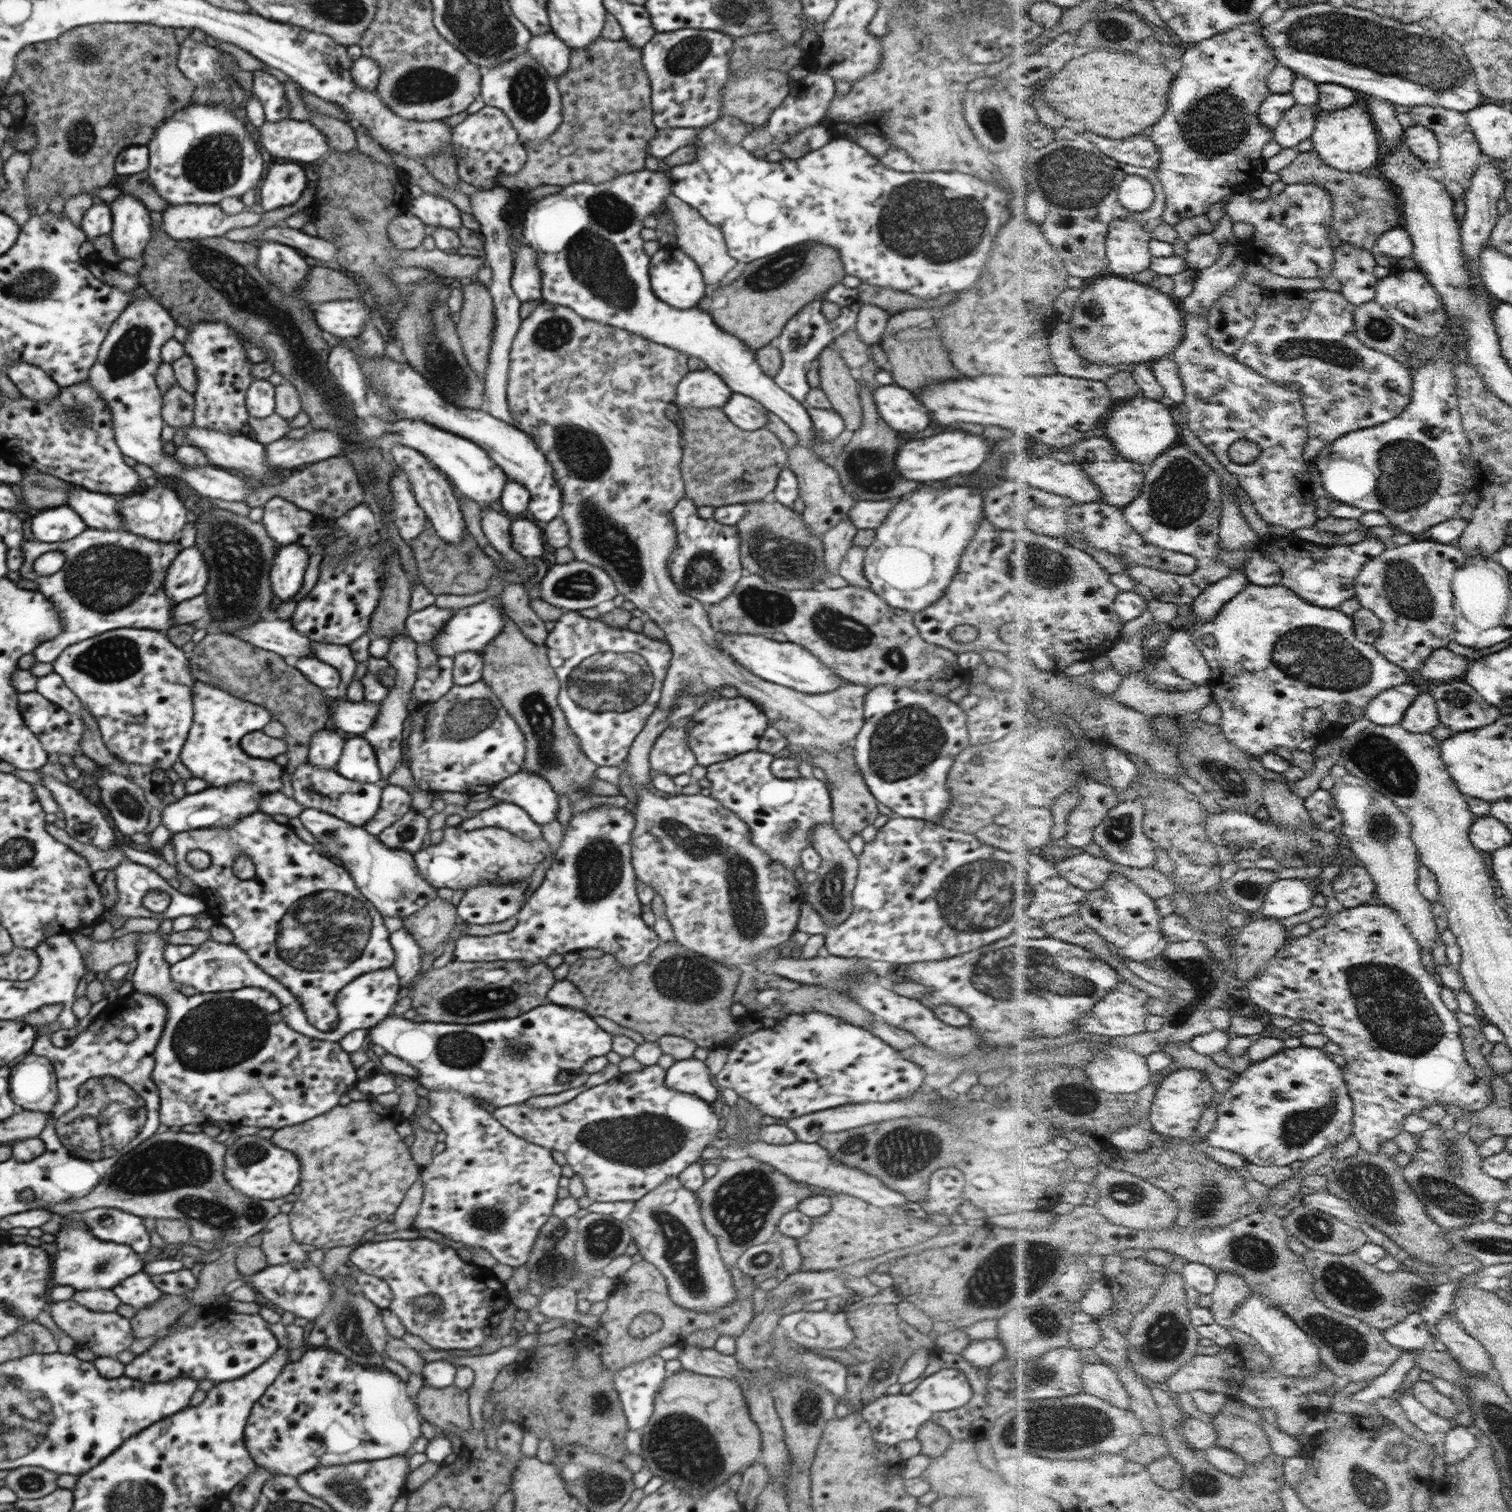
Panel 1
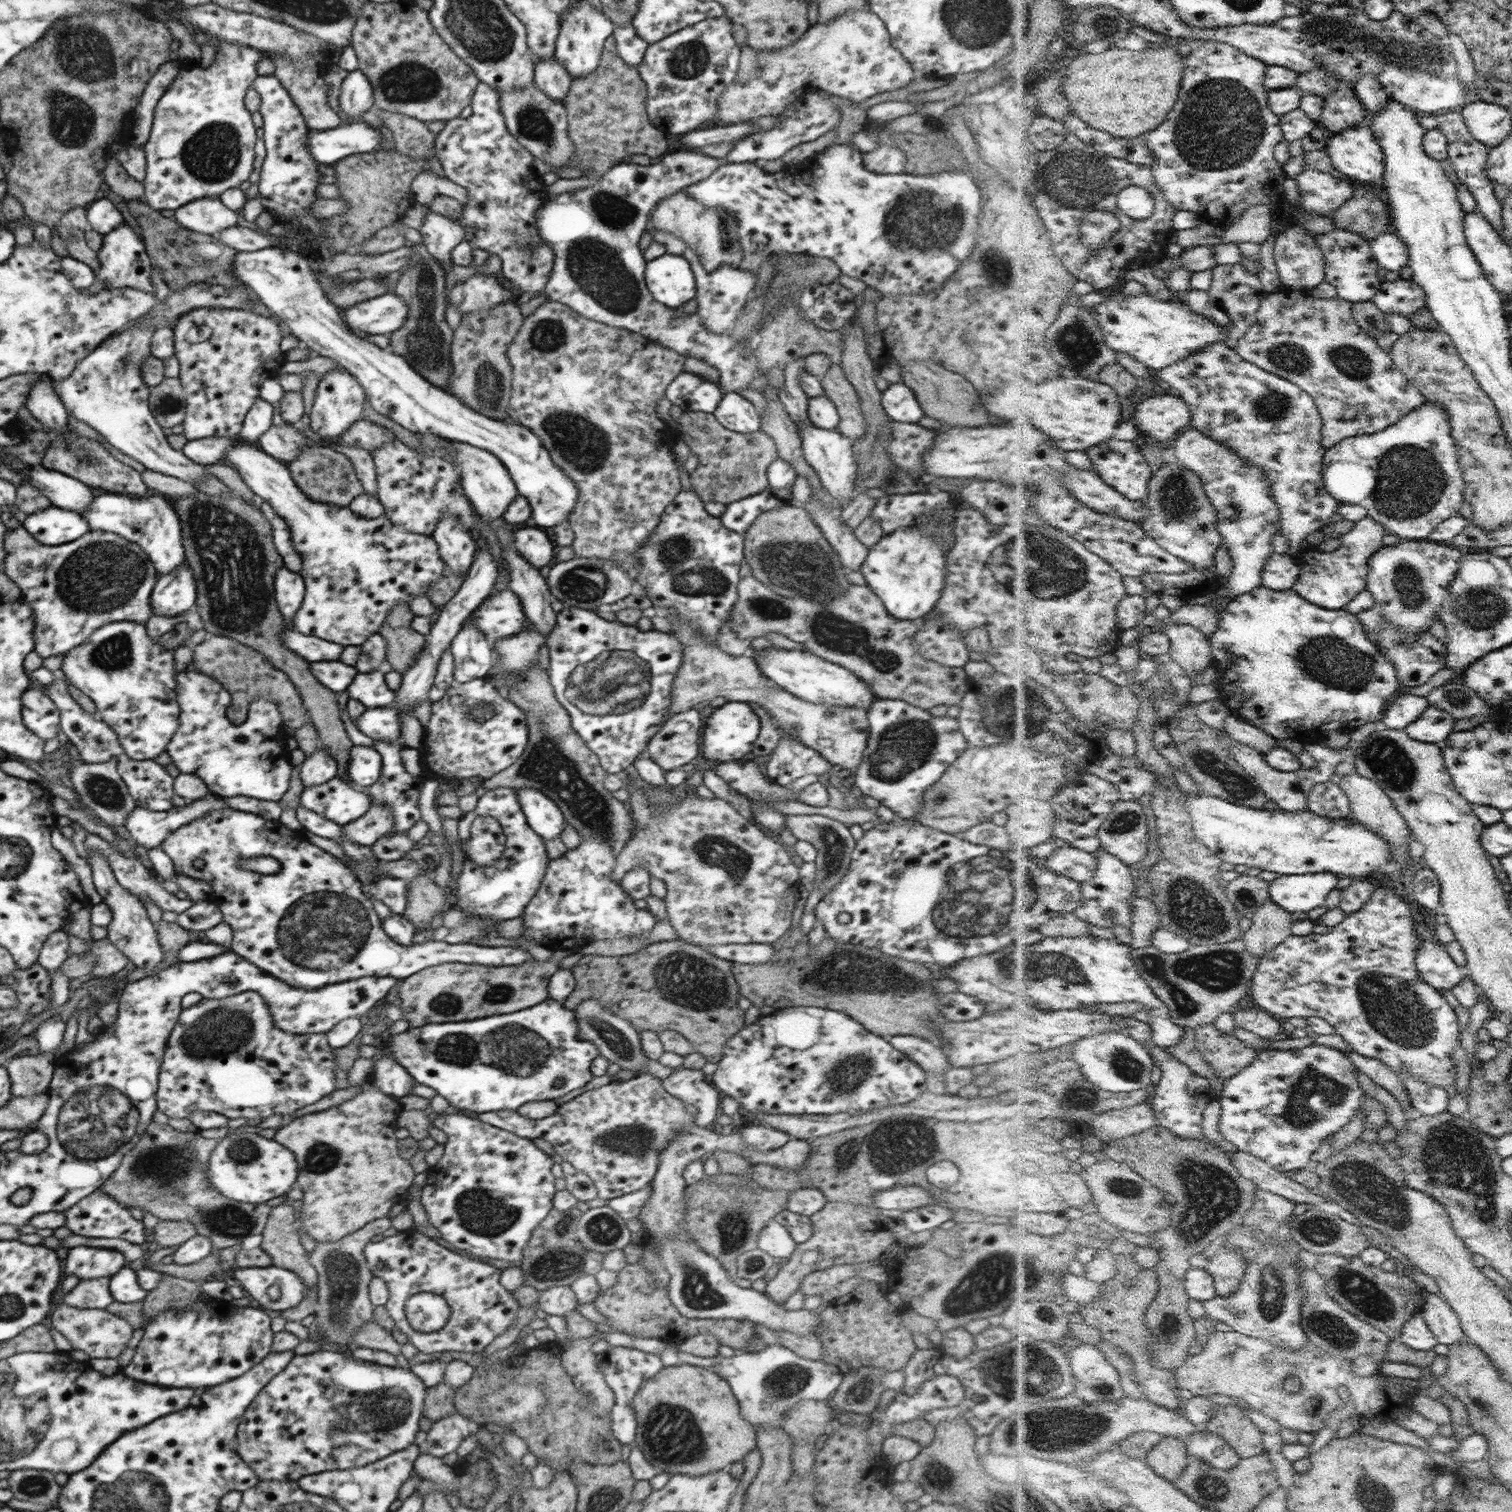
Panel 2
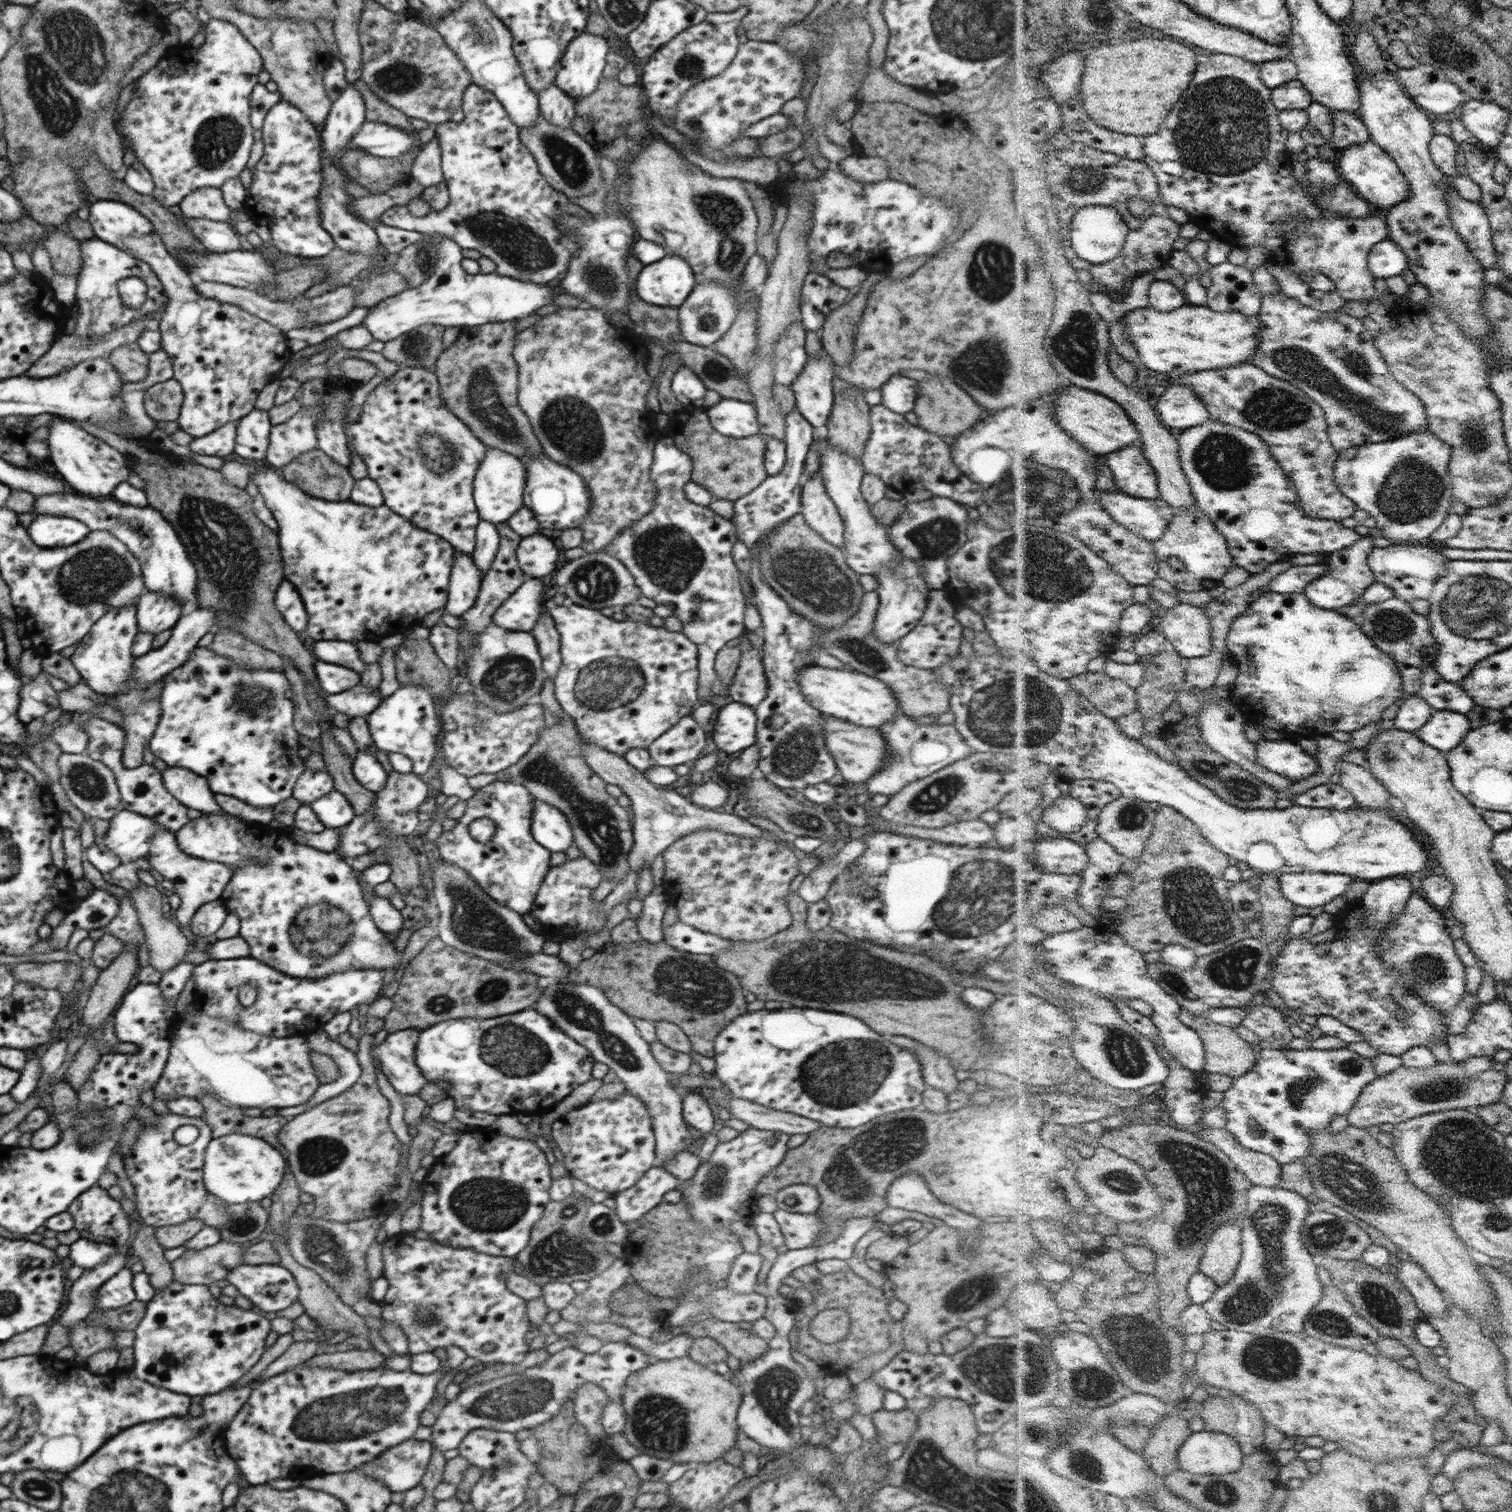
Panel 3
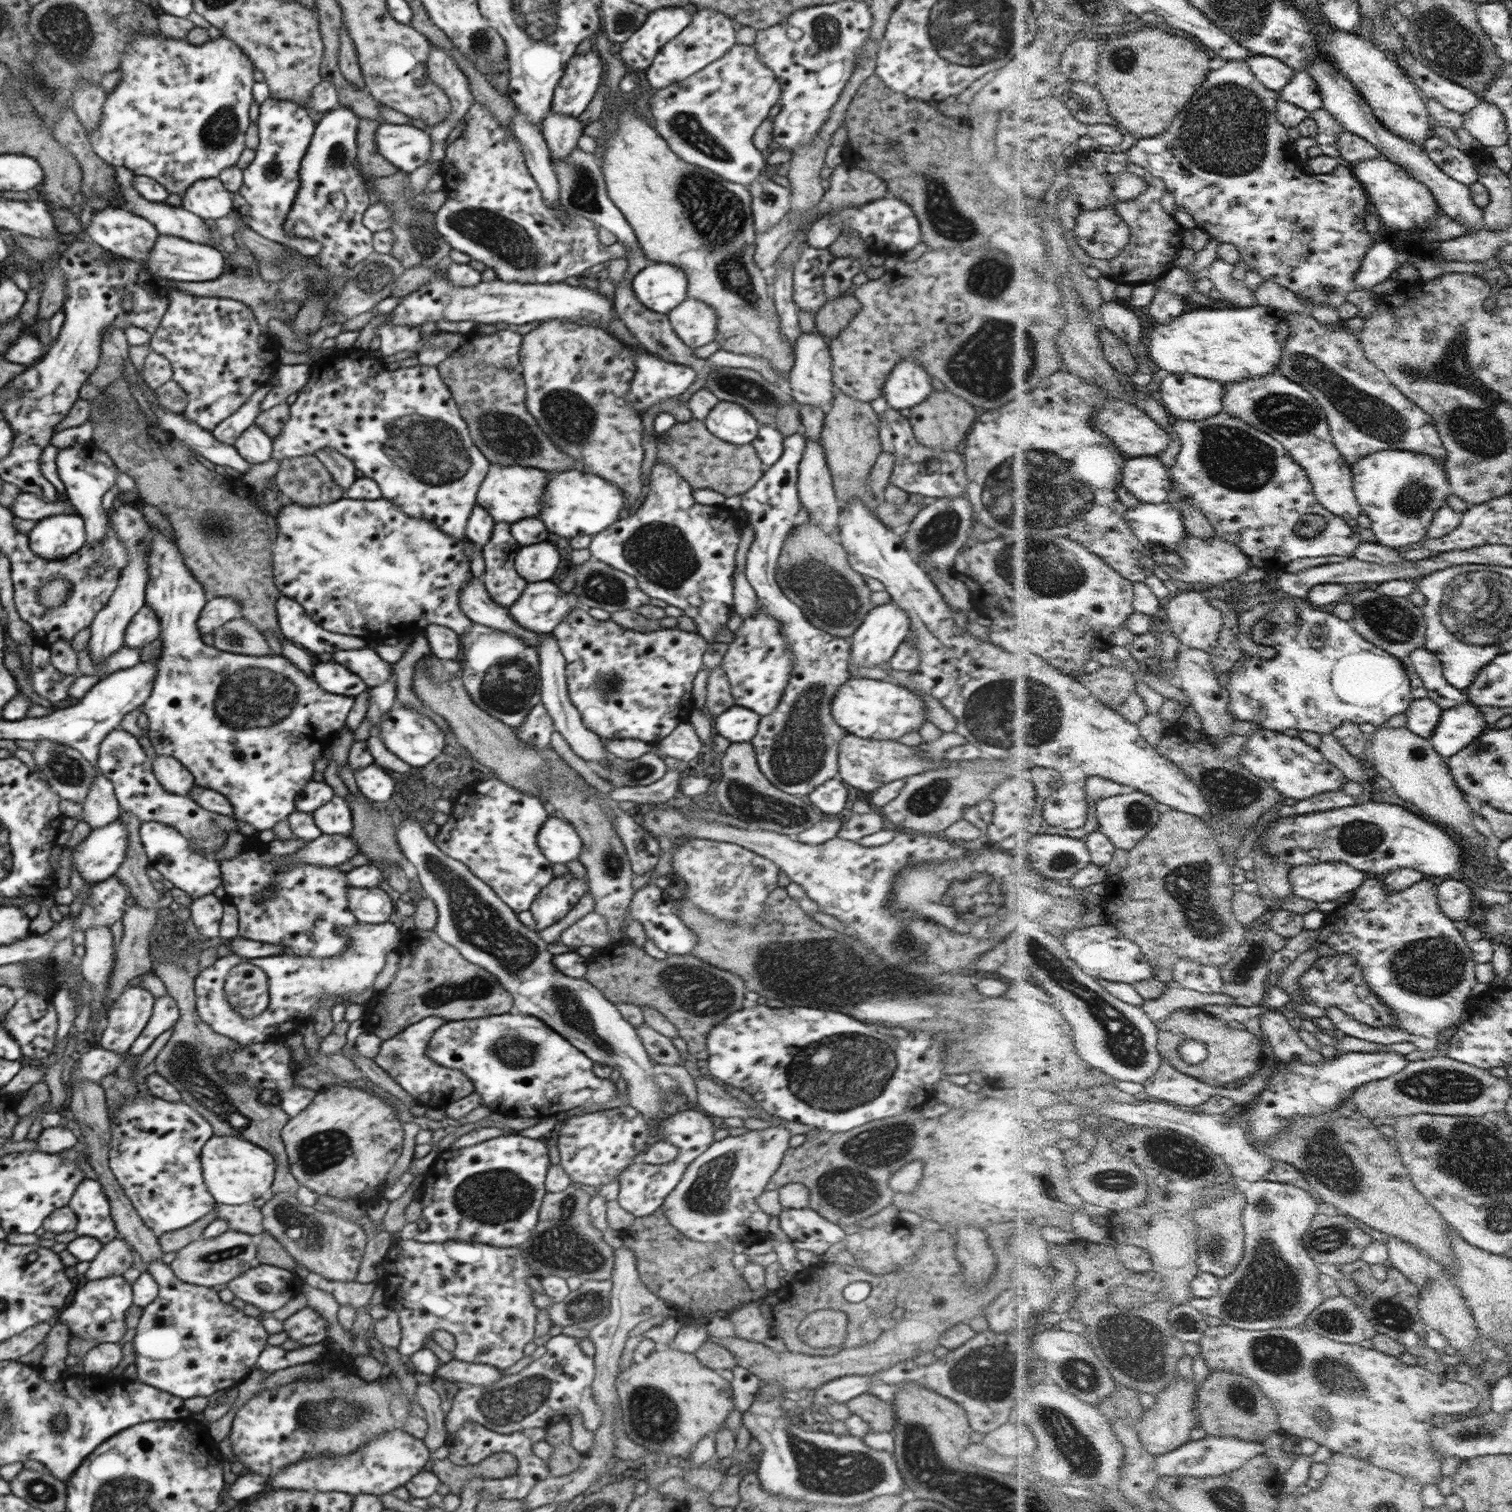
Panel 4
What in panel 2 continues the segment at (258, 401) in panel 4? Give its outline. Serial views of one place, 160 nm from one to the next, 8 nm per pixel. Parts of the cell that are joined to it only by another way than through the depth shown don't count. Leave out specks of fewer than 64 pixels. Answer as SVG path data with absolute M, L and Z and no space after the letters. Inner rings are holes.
M200 438L188 441L182 452L194 462L205 465L222 462L225 452L236 444L235 438Z

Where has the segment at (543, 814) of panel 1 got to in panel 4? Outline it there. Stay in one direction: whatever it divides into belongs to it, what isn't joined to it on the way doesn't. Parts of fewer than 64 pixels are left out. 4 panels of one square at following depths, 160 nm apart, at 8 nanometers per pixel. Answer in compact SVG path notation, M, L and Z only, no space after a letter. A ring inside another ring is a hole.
M549 812L549 817L538 833L542 854L551 864L568 864L581 855L582 839L566 819Z

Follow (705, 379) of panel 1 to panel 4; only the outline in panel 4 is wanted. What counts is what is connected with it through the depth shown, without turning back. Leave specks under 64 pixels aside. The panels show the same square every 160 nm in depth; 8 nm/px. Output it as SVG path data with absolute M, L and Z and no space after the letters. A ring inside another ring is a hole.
M636 345L630 347L633 347L636 372L629 393L626 393L625 397L638 415L641 416L648 408L656 406L660 400L681 395L695 381L696 371L693 367L666 362L646 351L644 347L637 347Z

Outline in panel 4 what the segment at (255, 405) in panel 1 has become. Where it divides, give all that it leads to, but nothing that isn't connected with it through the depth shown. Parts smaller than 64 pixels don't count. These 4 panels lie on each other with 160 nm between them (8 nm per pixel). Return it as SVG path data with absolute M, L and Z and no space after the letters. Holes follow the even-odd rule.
M249 426L234 443L240 456L251 464L260 464L272 458L272 439L259 426Z

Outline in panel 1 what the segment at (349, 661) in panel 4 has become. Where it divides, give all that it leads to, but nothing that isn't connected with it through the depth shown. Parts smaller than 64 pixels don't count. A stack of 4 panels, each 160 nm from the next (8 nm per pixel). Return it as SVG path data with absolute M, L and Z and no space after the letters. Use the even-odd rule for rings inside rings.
M275 619L251 623L243 626L234 635L250 646L256 646L280 657L312 657L312 641L306 639L292 626L290 620Z

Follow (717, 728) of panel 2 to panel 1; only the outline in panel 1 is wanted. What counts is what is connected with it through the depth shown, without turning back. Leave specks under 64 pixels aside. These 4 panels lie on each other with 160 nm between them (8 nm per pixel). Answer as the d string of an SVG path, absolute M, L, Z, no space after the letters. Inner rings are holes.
M744 697L724 699L707 703L690 717L687 739L697 764L709 767L716 762L734 758L739 754L758 748L761 736L768 728L768 718L762 710Z

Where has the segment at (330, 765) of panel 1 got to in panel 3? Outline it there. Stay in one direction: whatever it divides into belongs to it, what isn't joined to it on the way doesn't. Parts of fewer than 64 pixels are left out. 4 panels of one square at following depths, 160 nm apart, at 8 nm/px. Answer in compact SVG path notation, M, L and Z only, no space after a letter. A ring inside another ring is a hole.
M306 768L306 771L297 779L293 797L297 798L302 805L309 805L334 790L330 773L326 770L312 771L312 769Z

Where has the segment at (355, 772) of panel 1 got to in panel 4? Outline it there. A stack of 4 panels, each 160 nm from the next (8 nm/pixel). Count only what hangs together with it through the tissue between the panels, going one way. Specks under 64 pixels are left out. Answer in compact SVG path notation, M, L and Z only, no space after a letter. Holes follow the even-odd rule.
M372 763L362 766L362 769L356 771L355 777L358 790L369 800L384 805L392 798L395 791L395 778L388 770Z

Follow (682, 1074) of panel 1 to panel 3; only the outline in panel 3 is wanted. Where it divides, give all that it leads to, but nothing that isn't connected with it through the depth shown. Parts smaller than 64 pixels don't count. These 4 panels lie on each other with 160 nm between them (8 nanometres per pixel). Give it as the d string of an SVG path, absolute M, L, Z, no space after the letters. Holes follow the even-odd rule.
M686 1089L683 1098L683 1118L701 1137L713 1132L714 1114L698 1090Z

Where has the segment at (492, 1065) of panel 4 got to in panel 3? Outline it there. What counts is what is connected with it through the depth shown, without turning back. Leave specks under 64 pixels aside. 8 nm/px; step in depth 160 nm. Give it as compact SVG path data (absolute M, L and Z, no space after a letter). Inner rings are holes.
M532 1008L494 1018L446 1020L422 1030L415 1046L415 1061L420 1072L432 1082L446 1081L455 1108L464 1107L476 1113L518 1115L548 1113L574 1088L592 1079L595 1060L590 1051L564 1034L546 1015Z

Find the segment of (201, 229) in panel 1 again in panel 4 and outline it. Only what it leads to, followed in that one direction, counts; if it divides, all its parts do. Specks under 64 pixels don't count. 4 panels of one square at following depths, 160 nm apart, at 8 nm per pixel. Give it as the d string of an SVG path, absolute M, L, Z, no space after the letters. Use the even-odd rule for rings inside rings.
M218 177L194 182L181 197L182 208L202 219L217 221L233 209L232 195Z

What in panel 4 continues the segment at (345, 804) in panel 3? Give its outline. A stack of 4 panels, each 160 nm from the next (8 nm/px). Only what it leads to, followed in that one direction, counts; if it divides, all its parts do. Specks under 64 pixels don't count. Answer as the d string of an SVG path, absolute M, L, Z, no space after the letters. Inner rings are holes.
M342 797L334 798L313 812L316 826L321 834L344 835L353 830L353 816L348 802Z

